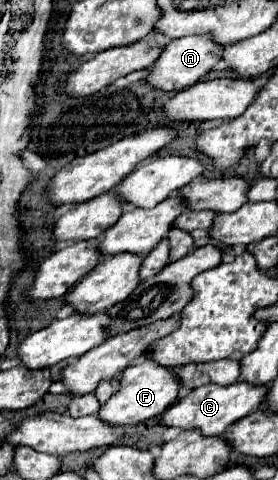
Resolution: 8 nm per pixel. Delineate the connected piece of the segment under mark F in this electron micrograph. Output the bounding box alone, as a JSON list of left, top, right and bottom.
[99,358,183,426]

